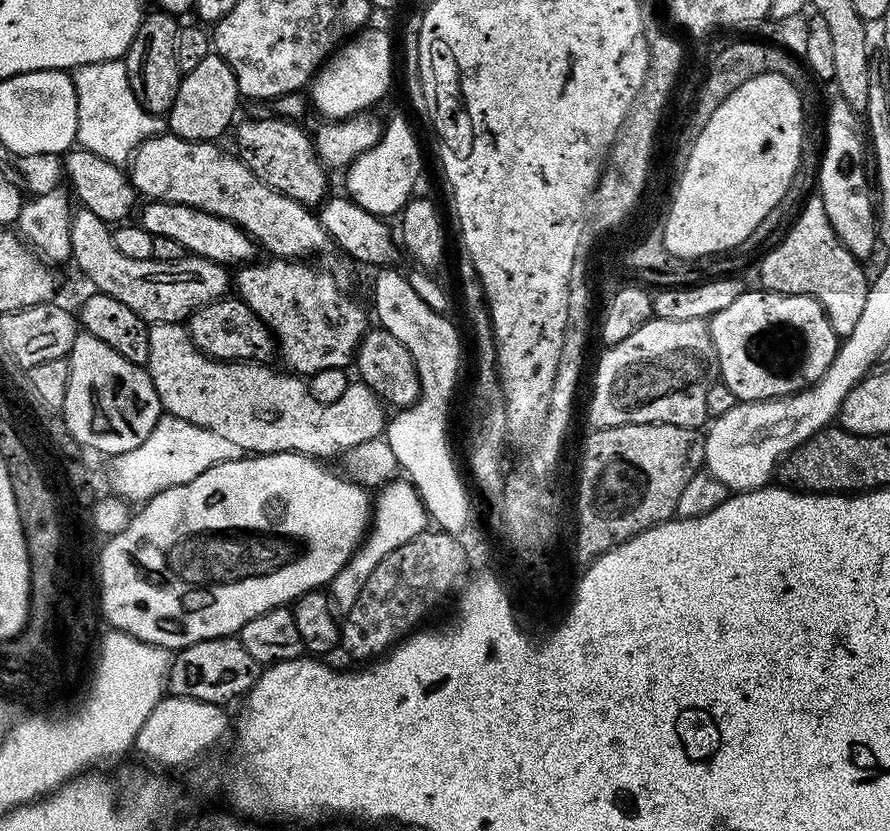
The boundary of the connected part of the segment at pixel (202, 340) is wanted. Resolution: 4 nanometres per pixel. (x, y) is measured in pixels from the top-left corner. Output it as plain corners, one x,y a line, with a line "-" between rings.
223,298
206,305
192,313
186,321
186,327
196,343
199,352
205,352
213,360
227,360
229,362
268,362
274,356
274,337
269,328
246,306
239,298

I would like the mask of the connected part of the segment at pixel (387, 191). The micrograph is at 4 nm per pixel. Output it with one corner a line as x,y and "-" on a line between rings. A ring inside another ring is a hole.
394,108
388,116
379,143
353,160
344,174
347,195
368,213
381,218
403,211
413,197
413,190
422,174
422,152
403,110

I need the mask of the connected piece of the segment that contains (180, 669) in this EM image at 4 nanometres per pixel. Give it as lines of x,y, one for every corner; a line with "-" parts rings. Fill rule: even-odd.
219,636
179,649
171,657
168,665
166,688
173,696
189,696
202,702
227,705
227,700
235,696
247,697
254,682
260,677
262,665
250,653
236,636

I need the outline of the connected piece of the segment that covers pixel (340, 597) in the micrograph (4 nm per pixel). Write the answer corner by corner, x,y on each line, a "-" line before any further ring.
395,478
389,480
383,488
375,493
374,503
370,508
370,527
356,552
342,566
342,570
333,578
330,585
330,599
333,609
337,613
343,614
358,602
358,594
362,594
362,586
366,586
366,578
390,554
390,550
398,550
398,546
410,542
418,534
426,531
430,524
430,517
423,500
420,499
419,492
416,491
416,485
407,479

